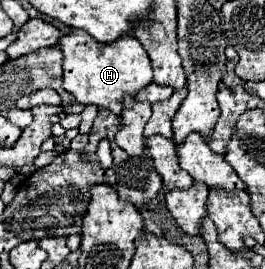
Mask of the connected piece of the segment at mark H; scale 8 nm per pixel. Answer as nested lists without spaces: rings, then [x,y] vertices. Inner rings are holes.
[[[70,30],[70,34],[60,38],[58,46],[64,52],[64,88],[84,106],[94,104],[120,116],[124,96],[136,96],[146,88],[146,84],[152,82],[148,54],[134,36],[124,36],[110,44],[100,44],[84,30]]]

